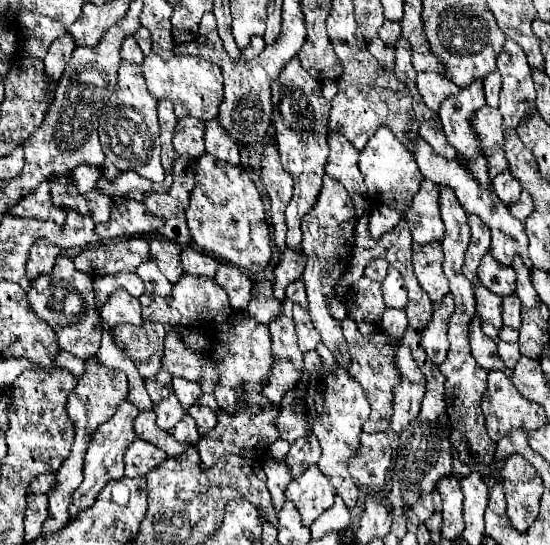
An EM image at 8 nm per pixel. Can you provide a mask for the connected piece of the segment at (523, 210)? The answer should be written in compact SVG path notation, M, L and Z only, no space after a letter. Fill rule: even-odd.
M522 191L518 203L514 203L514 205L510 207L510 213L512 213L516 219L524 221L526 217L532 215L532 209L534 209L534 205L532 205L532 197L530 197L530 193L528 193L528 191Z

